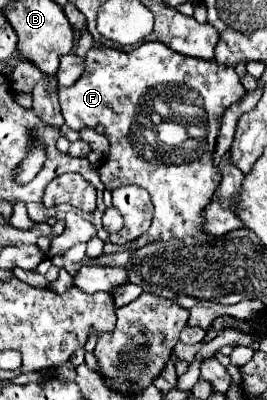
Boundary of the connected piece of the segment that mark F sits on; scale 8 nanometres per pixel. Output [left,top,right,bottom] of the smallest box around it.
[60,42,246,244]

